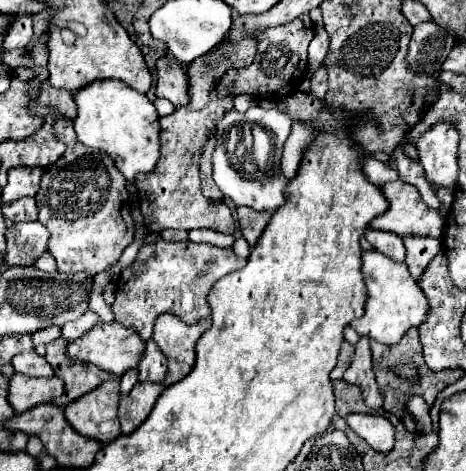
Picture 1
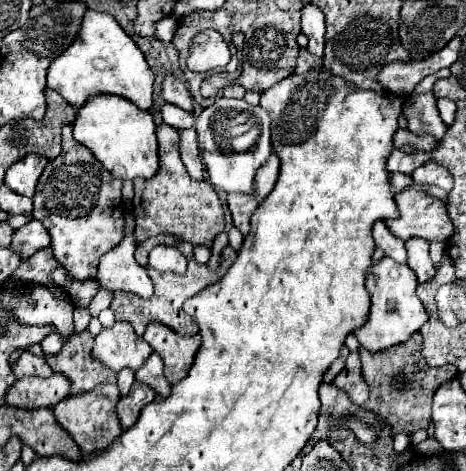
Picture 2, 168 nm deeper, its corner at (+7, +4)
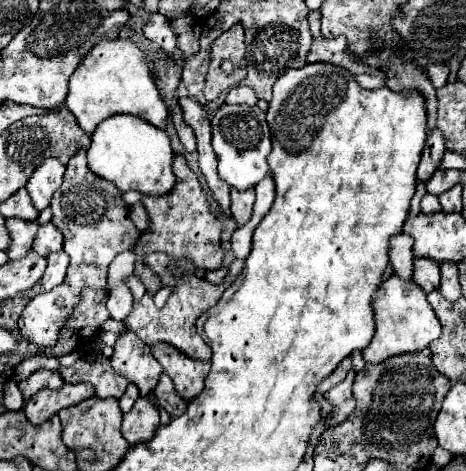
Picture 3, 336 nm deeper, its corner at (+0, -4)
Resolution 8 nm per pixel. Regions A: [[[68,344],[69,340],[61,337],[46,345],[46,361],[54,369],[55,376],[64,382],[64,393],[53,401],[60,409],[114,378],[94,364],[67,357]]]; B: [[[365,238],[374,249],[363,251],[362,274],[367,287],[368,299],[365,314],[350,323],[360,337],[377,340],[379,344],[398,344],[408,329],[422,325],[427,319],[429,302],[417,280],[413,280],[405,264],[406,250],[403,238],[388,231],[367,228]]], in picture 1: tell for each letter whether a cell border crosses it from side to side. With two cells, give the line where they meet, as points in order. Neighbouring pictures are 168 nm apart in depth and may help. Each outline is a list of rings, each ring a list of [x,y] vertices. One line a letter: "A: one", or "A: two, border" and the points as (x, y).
A: one
B: two, border (374, 249), (395, 261), (404, 262)

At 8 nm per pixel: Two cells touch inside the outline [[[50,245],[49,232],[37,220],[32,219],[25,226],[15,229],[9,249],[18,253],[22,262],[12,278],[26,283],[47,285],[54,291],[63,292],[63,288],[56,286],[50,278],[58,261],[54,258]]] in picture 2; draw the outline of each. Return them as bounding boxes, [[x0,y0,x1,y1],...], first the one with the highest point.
[[9,219,51,261],[12,247,63,292]]

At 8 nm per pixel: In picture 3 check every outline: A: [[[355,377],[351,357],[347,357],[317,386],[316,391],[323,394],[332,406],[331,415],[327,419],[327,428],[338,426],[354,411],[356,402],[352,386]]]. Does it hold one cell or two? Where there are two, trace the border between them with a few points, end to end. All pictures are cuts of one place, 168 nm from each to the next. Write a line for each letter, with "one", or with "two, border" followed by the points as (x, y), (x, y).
A: two, border (352, 369), (338, 383), (323, 394)

